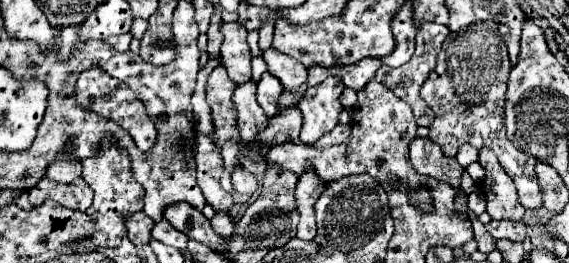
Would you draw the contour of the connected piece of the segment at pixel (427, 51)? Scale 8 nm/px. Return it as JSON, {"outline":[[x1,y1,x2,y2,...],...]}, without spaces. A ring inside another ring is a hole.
{"outline":[[424,23,424,25,420,27,418,35,416,35,416,51,414,51,412,59,410,59,408,63,404,63,402,67,396,67,396,69,382,65,382,67,376,71,376,77,374,77,376,81,388,85,394,95,398,95,402,101,406,101,406,103,412,107,412,111,414,111,416,123,418,123,418,125,424,125,424,127,430,127,430,125,432,125,434,113,432,113,432,109,424,103,424,99,420,97,420,89,422,89,424,81,428,79,428,75,430,75,430,73,434,71,434,67,436,67,436,55,438,55,438,51,440,51,440,47,442,47,446,35,450,35,450,29,448,29,446,25]]}

